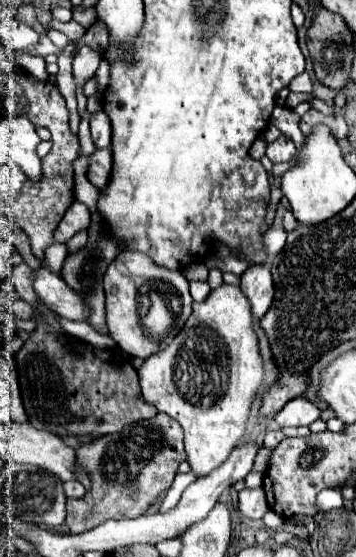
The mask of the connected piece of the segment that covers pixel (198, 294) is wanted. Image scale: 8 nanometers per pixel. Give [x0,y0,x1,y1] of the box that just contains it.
[191,281,211,303]

